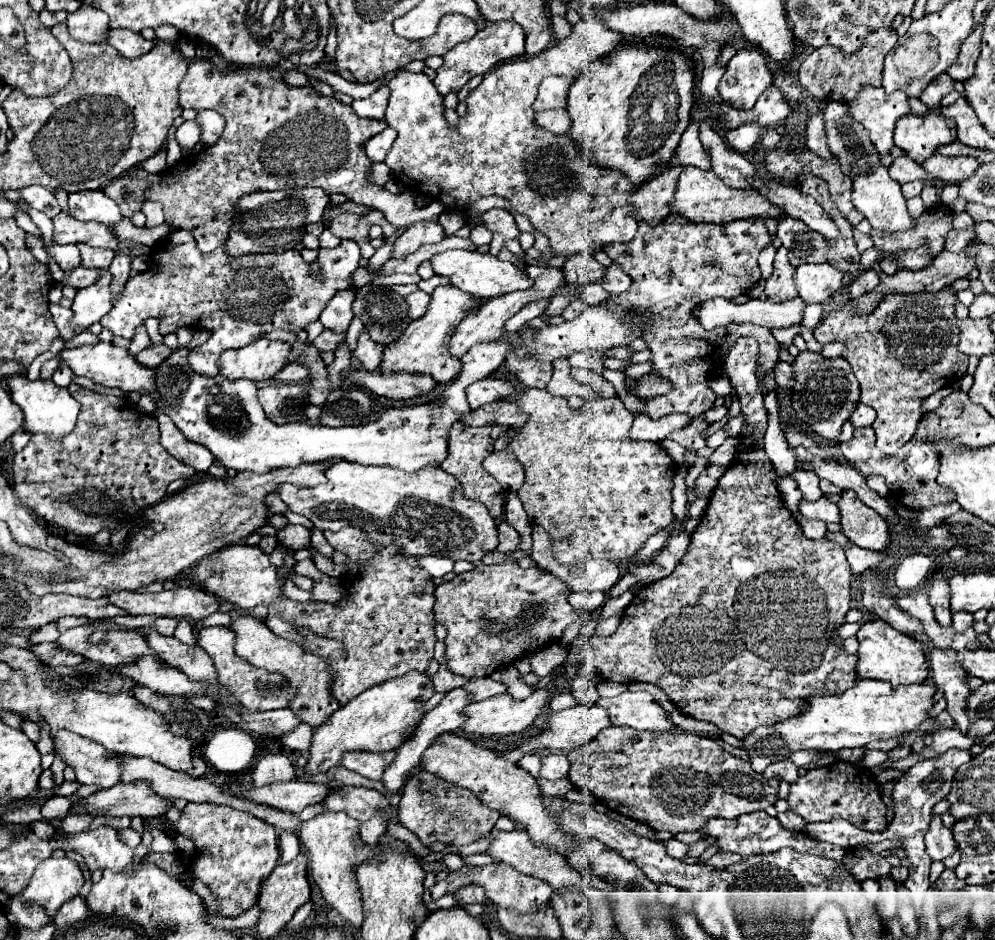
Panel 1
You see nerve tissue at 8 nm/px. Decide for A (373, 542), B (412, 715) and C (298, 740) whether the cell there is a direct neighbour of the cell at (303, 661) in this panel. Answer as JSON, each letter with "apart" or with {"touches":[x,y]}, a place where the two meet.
{"A":{"touches":[287,639]},"B":{"touches":[327,718]},"C":{"touches":[309,723]}}

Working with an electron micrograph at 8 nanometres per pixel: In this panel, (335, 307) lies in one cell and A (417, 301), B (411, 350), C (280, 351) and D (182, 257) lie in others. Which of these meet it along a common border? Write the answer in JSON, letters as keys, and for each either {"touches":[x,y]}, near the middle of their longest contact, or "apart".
{"A":"apart","B":"apart","C":"apart","D":{"touches":[331,298]}}

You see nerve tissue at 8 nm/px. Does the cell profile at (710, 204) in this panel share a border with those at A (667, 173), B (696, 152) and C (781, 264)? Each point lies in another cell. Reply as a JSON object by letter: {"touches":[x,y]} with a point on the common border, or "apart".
{"A":{"touches":[675,190]},"B":{"touches":[697,167]},"C":"apart"}

